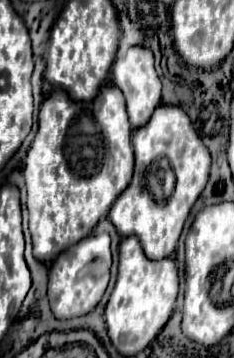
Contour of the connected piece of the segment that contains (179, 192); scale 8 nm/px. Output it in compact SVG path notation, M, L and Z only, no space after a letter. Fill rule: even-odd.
M160 105L160 109L152 113L152 121L148 121L144 129L134 131L132 145L134 145L134 155L136 155L134 177L130 185L126 187L126 191L112 205L110 221L114 223L120 237L136 235L148 259L164 259L174 253L180 233L184 229L184 223L190 215L190 209L200 197L208 181L210 153L208 149L204 149L204 143L200 141L188 115L180 107L172 107L172 105ZM156 143L164 143L164 145L156 145ZM172 143L178 143L178 145L172 145ZM156 157L166 157L176 175L176 189L166 203L156 203L146 187L146 171L148 171L148 165Z

